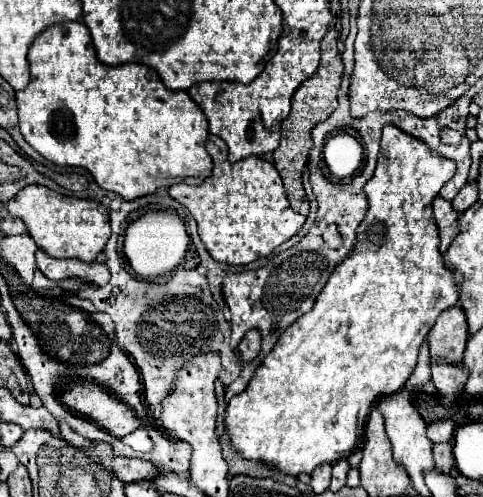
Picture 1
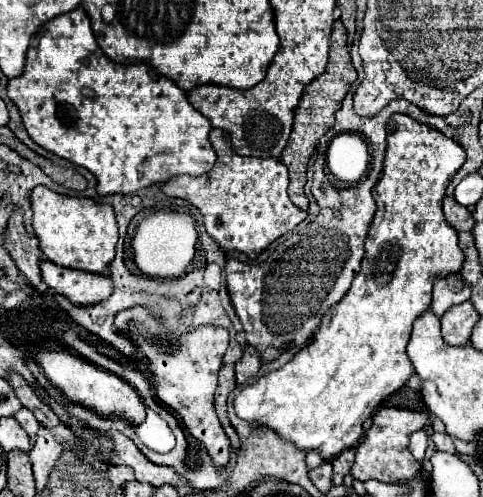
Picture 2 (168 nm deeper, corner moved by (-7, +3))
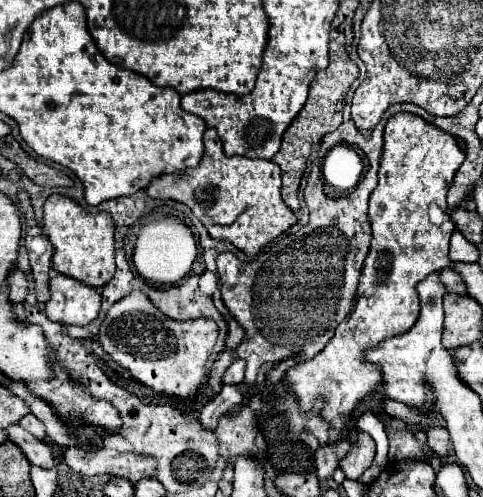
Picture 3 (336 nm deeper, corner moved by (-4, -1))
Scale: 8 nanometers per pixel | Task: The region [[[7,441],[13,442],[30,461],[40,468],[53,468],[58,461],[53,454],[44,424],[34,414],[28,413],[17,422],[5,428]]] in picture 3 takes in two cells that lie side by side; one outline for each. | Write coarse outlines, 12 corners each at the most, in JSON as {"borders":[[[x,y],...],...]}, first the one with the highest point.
{"borders":[[[34,414],[17,424],[40,440],[48,440],[44,424]],[[18,424],[5,428],[13,442],[40,468],[53,468],[58,461],[49,441],[29,434]]]}

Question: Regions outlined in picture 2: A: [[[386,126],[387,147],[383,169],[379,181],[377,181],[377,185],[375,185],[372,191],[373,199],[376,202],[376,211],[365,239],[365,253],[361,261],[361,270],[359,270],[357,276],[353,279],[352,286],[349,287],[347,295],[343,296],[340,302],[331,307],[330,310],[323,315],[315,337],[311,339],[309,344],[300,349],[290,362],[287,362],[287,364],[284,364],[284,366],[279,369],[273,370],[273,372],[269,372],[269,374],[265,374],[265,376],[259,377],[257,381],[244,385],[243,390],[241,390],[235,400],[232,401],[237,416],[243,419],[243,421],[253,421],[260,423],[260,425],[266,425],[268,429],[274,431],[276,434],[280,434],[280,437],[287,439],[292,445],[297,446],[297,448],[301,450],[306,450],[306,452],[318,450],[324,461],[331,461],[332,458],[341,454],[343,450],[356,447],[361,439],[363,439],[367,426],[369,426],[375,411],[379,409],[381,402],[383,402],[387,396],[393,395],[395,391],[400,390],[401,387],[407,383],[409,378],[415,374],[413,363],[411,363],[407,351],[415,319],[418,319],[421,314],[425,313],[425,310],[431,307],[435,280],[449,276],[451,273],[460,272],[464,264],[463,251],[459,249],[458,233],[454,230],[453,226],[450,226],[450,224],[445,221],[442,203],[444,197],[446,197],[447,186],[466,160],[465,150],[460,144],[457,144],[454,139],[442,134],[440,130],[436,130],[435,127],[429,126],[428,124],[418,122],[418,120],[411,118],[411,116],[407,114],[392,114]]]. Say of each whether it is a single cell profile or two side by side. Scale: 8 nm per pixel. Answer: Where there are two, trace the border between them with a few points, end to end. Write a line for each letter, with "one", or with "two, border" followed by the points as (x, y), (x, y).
A: one

